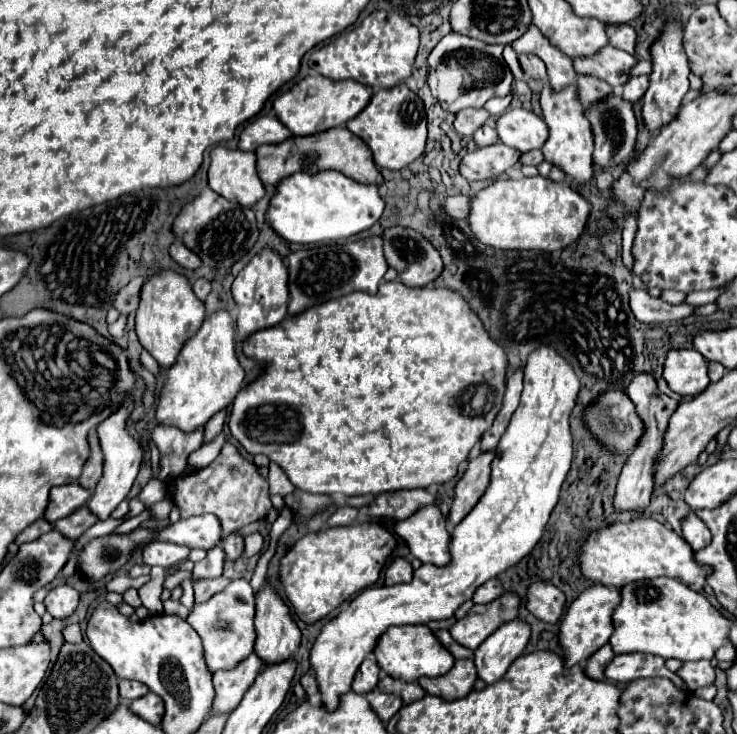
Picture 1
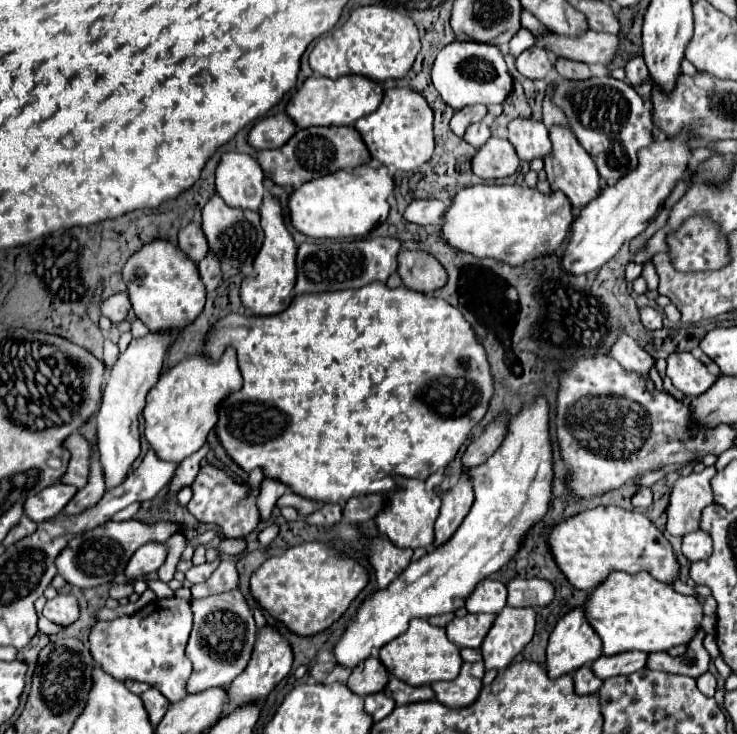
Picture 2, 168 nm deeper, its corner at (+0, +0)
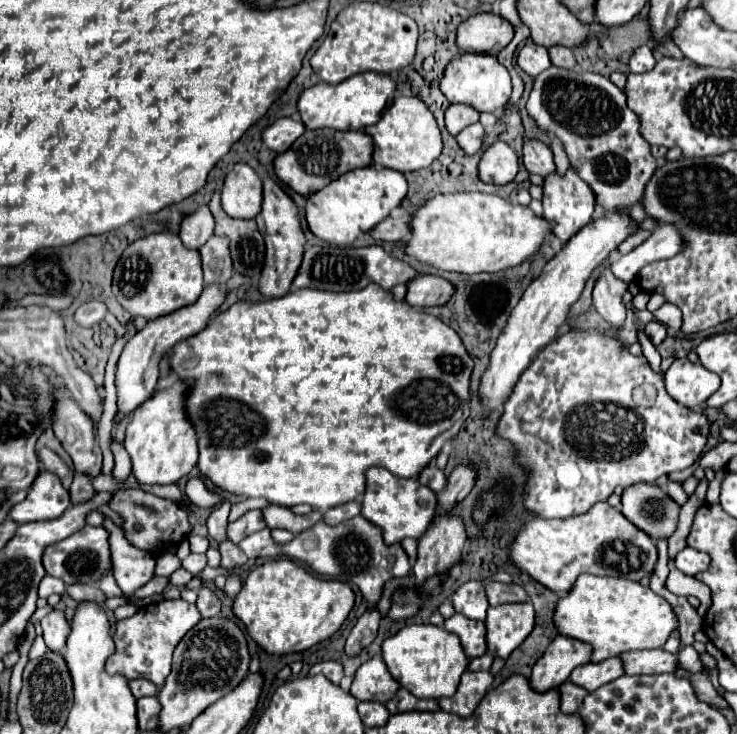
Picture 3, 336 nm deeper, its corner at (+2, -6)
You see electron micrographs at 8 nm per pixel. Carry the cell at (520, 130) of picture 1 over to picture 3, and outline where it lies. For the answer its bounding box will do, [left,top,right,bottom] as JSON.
[523,138,555,176]

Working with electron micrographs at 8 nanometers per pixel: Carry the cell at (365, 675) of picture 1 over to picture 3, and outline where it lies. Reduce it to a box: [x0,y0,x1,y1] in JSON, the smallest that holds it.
[351,658,399,704]

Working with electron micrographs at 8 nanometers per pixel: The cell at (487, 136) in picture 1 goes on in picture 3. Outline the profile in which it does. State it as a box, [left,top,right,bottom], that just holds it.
[457,122,483,154]

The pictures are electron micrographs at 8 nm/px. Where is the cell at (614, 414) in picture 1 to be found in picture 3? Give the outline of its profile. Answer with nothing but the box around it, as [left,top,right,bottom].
[497,330,711,518]

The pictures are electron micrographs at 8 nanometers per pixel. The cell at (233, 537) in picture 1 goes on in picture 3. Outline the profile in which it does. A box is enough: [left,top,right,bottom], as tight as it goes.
[197,586,223,618]

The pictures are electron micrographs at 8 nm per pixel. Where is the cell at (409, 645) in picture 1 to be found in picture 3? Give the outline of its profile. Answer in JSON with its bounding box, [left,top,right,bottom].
[383,624,469,698]

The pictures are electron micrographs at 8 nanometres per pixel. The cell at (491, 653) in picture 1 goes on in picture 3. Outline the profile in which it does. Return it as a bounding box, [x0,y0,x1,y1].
[487,604,533,660]

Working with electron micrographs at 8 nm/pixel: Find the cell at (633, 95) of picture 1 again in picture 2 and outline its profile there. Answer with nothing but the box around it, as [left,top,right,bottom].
[625,56,649,86]

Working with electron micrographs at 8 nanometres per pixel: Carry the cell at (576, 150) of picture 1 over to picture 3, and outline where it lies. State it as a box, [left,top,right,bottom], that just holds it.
[543,168,595,242]

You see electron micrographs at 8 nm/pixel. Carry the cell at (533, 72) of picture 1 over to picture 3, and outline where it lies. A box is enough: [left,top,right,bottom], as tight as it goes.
[517,44,551,78]

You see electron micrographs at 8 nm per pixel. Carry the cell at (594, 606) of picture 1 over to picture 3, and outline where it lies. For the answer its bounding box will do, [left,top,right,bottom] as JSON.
[531,636,593,692]

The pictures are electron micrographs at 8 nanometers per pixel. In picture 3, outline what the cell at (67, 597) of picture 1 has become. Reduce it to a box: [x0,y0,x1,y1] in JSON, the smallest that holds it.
[41,608,69,650]

